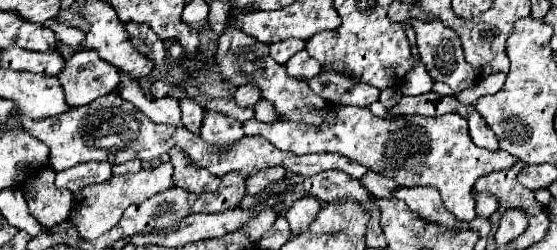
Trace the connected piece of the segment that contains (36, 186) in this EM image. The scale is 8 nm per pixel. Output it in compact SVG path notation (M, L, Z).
M43 170L19 184L19 190L25 194L31 214L47 230L65 222L73 206L73 194L69 194L69 190L59 190L53 184L53 178L53 170Z

